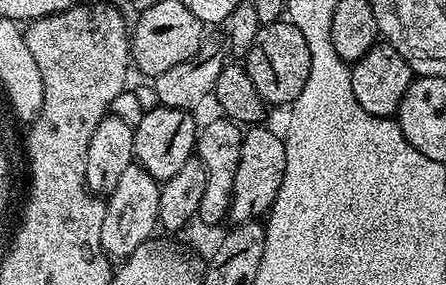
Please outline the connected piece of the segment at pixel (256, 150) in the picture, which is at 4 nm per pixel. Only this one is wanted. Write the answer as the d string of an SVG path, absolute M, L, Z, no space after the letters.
M267 125L248 126L243 131L241 161L237 161L237 177L233 177L230 222L249 223L266 216L277 197L277 189L281 189L281 177L285 177L283 135L270 131Z

